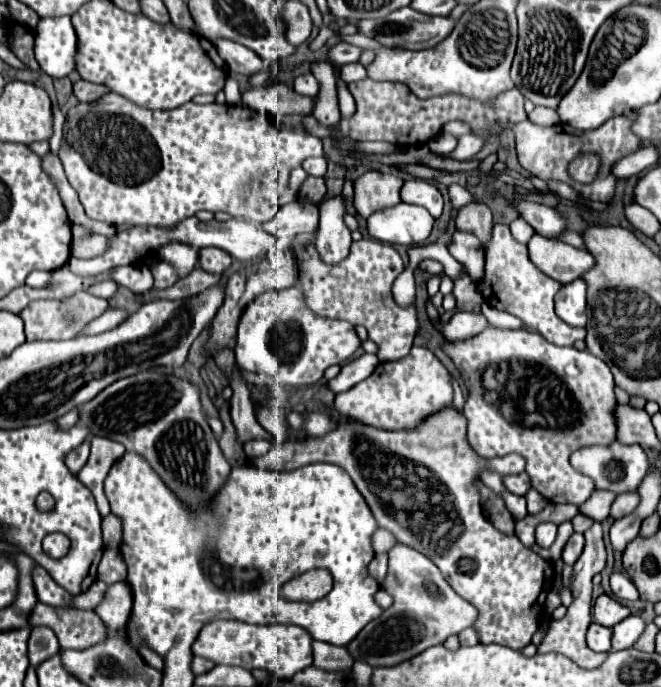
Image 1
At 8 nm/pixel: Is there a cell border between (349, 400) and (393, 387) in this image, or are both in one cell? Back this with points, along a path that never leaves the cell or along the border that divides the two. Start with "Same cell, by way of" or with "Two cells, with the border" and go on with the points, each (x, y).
Same cell, by way of (389, 395)

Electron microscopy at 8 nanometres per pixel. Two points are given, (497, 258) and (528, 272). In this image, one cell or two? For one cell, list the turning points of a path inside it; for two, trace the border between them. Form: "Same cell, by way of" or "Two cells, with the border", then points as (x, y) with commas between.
Same cell, by way of (507, 275)

